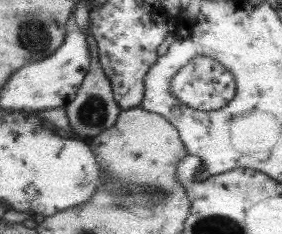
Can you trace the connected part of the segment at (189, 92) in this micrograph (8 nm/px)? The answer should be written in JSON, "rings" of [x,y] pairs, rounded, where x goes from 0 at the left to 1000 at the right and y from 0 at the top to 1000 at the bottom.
{"rings":[[[706,235],[677,252],[631,299],[603,350],[603,397],[656,440],[660,453],[716,474],[752,479],[812,457],[819,423],[837,397],[833,329],[766,252]]]}

